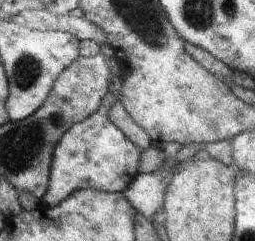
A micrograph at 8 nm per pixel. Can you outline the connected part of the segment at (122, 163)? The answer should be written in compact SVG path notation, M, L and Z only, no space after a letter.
M119 91L107 92L94 113L80 123L75 123L61 137L54 150L47 192L41 199L42 205L48 211L79 189L122 193L129 183L139 176L137 168L139 168L142 150L125 136L121 126L113 124L110 119L110 108L115 101L119 101L119 98Z

